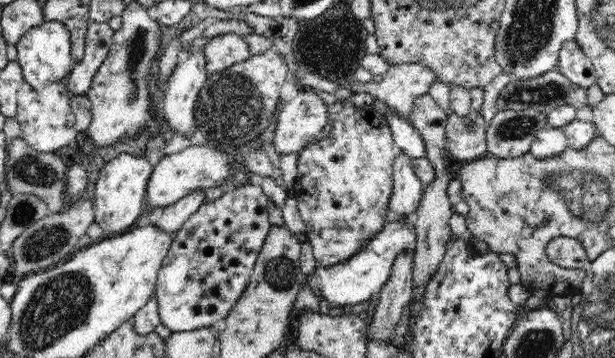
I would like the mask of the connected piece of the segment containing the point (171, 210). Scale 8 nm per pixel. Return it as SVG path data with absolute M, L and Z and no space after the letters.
M204 189L192 191L175 204L152 208L147 213L149 225L175 235L184 222L204 203L204 192Z

